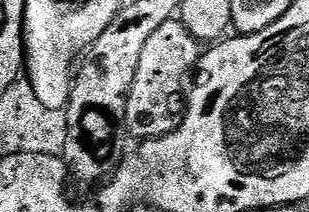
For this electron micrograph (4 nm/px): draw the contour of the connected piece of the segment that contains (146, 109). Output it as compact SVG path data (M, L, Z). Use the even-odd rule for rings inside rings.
M173 18L158 27L144 44L137 74L128 94L127 113L142 118L146 126L142 127L141 137L152 139L160 136L166 128L164 116L170 106L170 97L177 94L182 80L199 65L202 55L201 43L196 40L178 18Z

